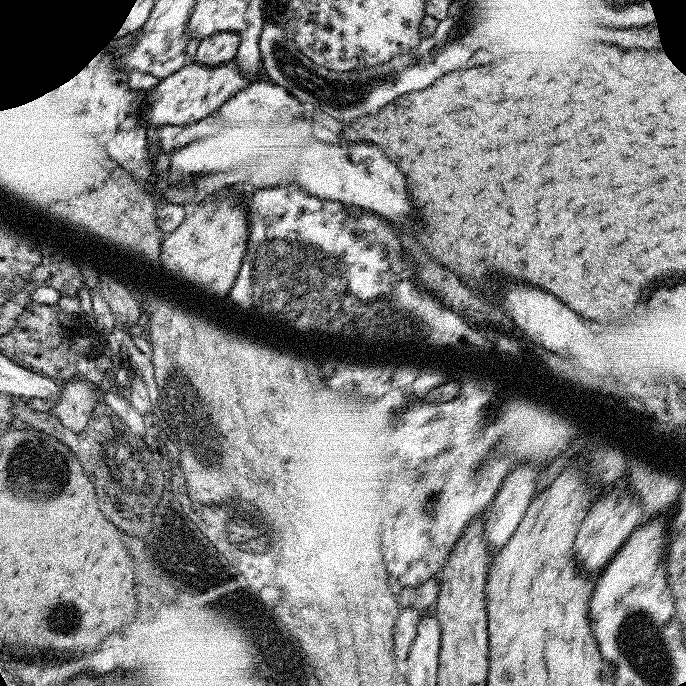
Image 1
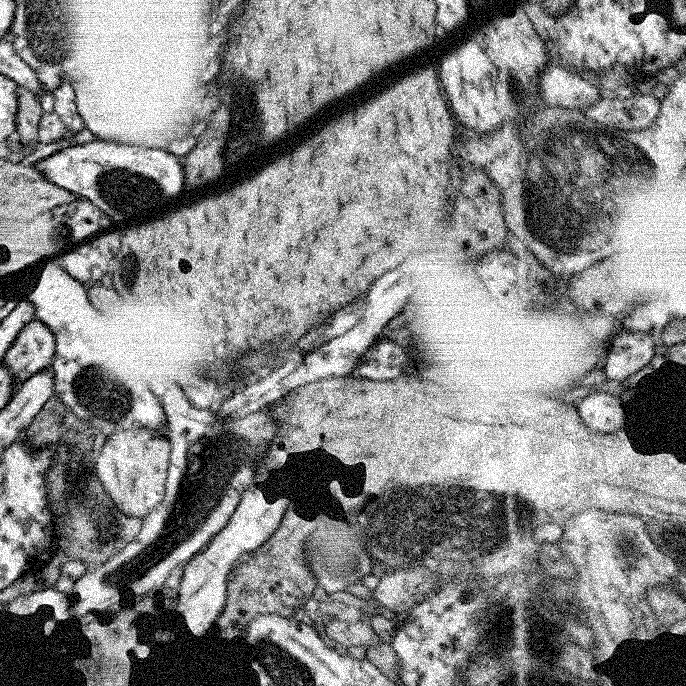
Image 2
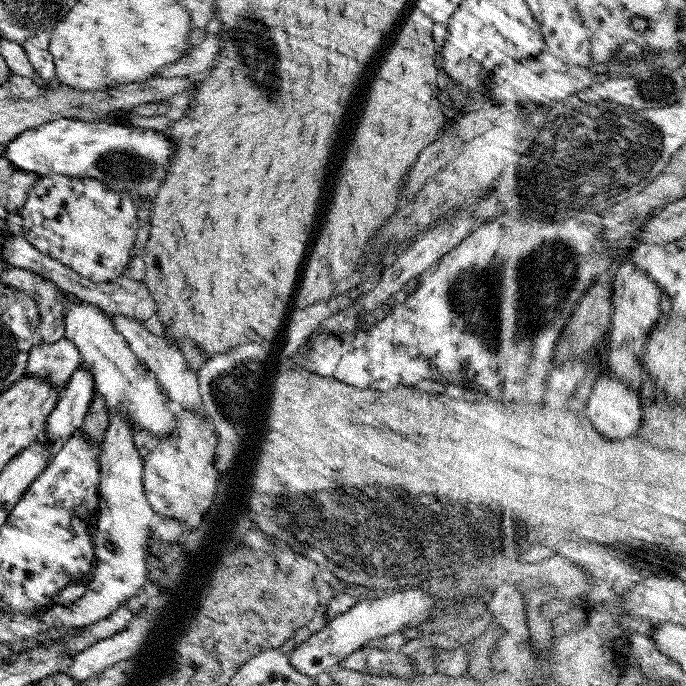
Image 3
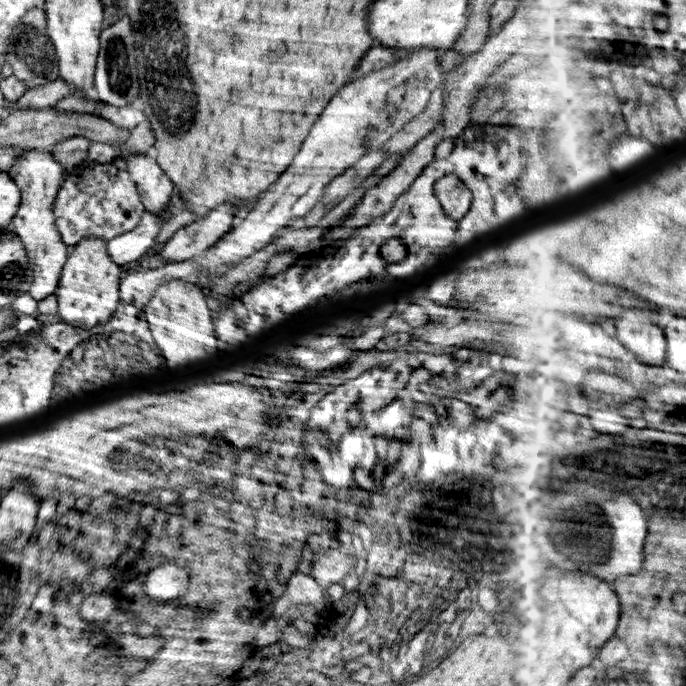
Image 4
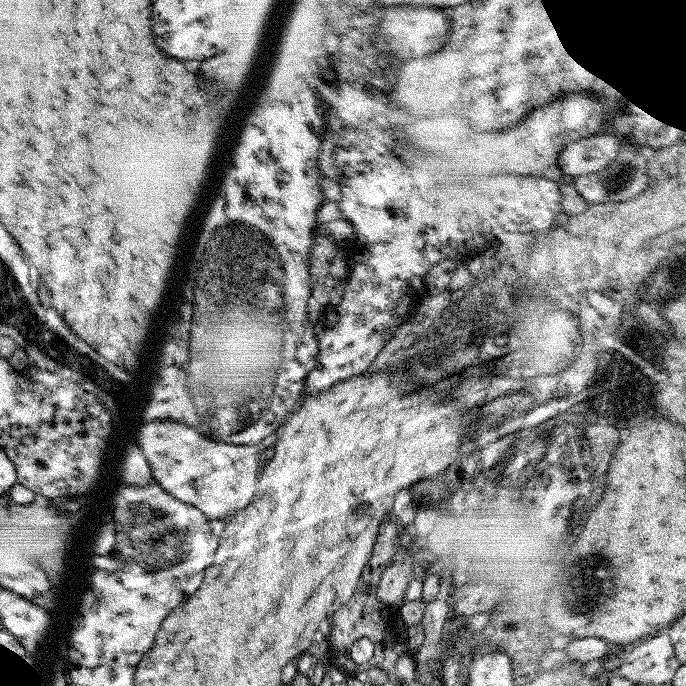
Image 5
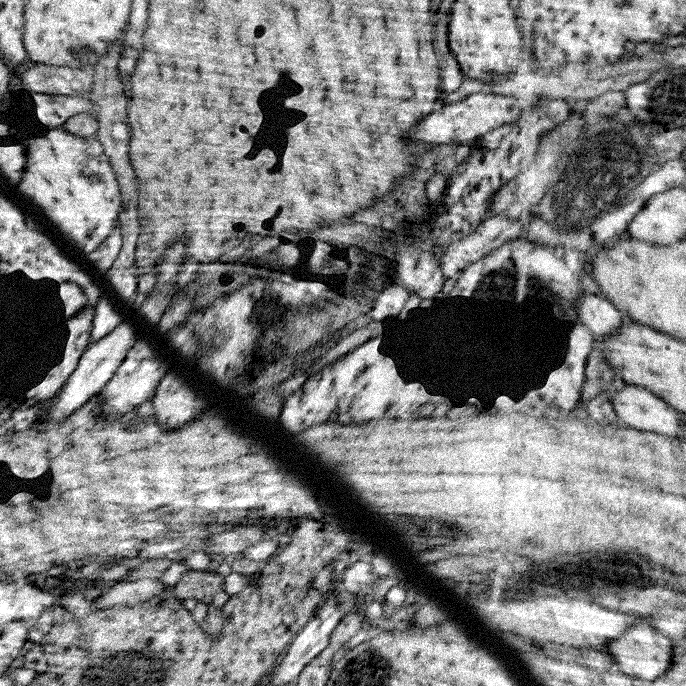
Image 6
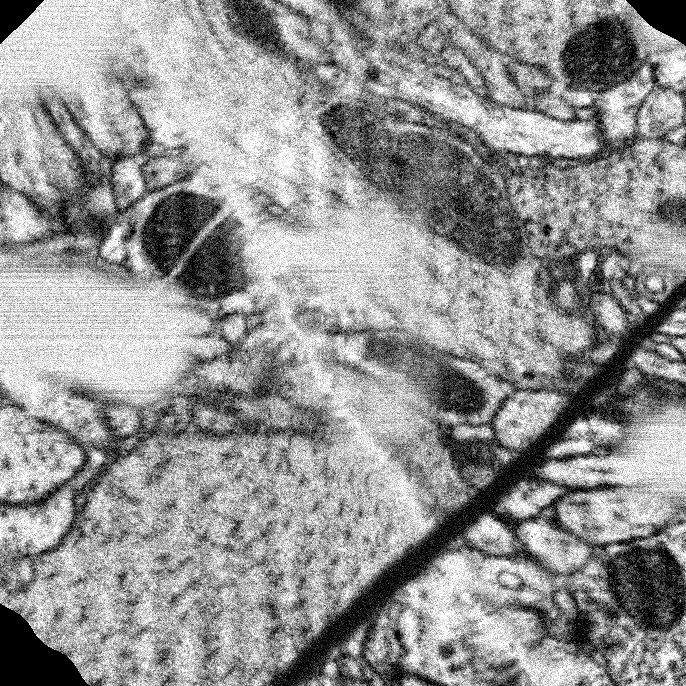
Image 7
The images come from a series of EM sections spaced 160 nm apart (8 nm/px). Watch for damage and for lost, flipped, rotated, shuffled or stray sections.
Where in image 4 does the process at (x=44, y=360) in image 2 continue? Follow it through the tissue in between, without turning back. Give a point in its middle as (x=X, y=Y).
(x=39, y=177)

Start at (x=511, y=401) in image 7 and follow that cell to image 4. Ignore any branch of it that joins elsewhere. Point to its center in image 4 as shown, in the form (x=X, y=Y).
(x=181, y=325)

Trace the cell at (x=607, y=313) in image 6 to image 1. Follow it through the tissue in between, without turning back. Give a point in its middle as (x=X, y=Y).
(x=509, y=509)

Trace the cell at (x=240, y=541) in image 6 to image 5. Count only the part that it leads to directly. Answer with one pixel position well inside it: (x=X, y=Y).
(x=393, y=585)

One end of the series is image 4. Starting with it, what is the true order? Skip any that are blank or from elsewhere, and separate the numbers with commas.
4, 5, 1, 6, 7, 3, 2

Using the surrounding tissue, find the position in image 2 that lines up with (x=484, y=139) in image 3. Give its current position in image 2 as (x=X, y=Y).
(x=486, y=147)

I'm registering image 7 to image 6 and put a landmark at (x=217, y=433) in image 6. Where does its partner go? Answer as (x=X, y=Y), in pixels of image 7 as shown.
(x=536, y=379)

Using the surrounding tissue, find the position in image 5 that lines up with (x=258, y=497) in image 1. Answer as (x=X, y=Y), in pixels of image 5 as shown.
(x=515, y=348)

